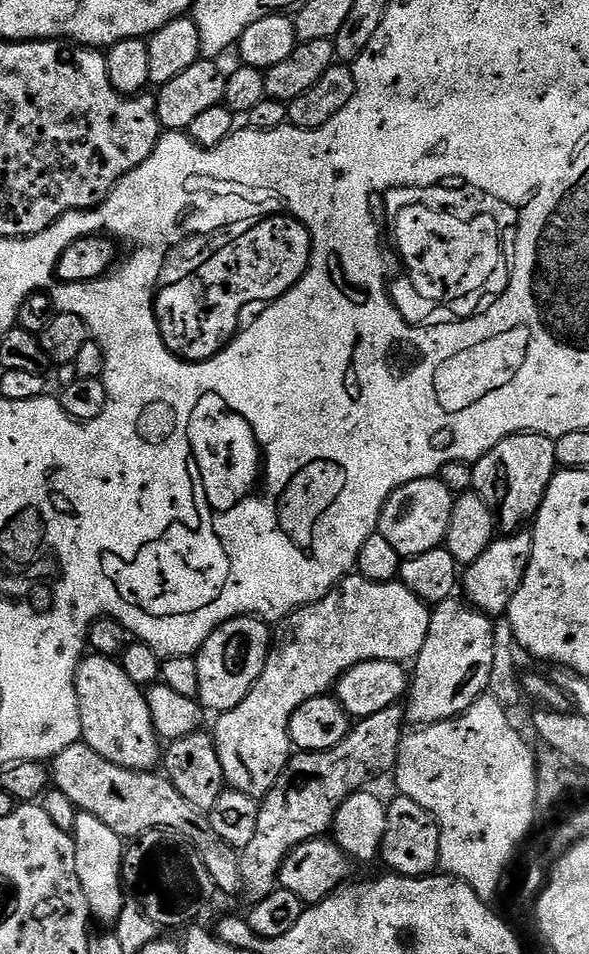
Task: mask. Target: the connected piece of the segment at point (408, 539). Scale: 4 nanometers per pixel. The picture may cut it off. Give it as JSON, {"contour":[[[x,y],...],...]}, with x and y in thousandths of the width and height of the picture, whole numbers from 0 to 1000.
{"contour":[[[728,501],[696,505],[659,519],[659,525],[652,527],[652,534],[645,540],[642,550],[643,561],[652,562],[655,568],[662,568],[662,572],[669,572],[669,577],[676,577],[676,581],[683,585],[723,581],[723,577],[737,577],[739,574],[749,573],[761,565],[761,552],[764,551],[769,523],[771,516],[766,516],[747,504],[747,501]]]}

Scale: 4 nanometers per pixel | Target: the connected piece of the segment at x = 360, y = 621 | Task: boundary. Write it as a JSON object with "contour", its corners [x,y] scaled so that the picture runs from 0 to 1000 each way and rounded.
{"contour":[[[593,602],[545,629],[506,637],[474,651],[470,658],[475,659],[467,659],[452,698],[438,715],[431,715],[424,727],[418,727],[418,732],[411,732],[411,736],[404,736],[397,744],[372,747],[365,752],[363,775],[385,825],[419,834],[453,834],[455,827],[472,820],[472,816],[489,804],[492,789],[497,787],[489,762],[499,744],[506,744],[506,740],[513,740],[513,736],[526,732],[552,729],[586,704],[615,694],[667,692],[688,695],[705,691],[727,668],[730,646],[732,638],[725,633],[686,612],[643,612],[620,608],[610,602]]]}

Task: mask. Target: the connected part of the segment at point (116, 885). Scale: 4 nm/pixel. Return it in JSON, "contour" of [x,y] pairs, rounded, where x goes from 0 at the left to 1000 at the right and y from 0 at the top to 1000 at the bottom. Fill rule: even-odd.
{"contour":[[[131,850],[121,875],[129,882],[129,911],[132,925],[139,925],[139,937],[146,939],[149,955],[177,968],[195,970],[214,947],[214,932],[207,926],[211,916],[212,882],[187,866],[180,866],[160,853]]]}

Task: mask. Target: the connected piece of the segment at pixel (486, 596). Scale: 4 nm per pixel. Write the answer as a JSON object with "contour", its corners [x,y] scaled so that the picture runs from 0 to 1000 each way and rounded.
{"contour":[[[896,556],[856,560],[837,566],[835,571],[818,581],[818,585],[786,596],[784,621],[788,616],[786,624],[793,632],[830,648],[854,647],[873,623],[879,623],[879,614],[886,614],[886,606],[893,602],[893,593],[900,593],[900,581],[905,577],[903,559]]]}

